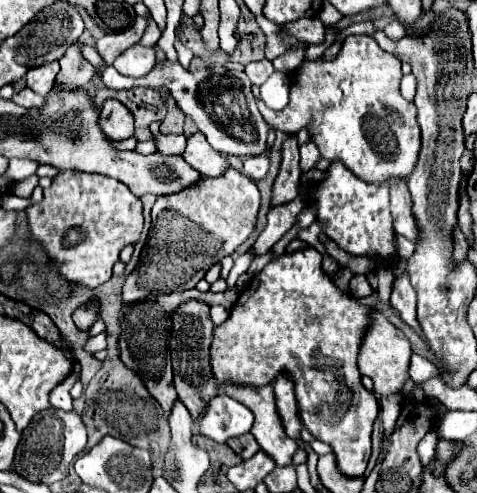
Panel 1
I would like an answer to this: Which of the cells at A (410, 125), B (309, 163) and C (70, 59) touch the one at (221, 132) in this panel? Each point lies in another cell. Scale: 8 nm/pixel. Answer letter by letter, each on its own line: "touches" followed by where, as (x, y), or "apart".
A: touches (261, 114)
B: apart
C: touches (87, 59)

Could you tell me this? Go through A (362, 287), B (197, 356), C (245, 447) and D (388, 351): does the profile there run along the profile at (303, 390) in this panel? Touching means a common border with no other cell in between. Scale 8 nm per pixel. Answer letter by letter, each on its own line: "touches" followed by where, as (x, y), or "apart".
A: touches (354, 296)
B: touches (210, 359)
C: apart
D: touches (361, 344)

